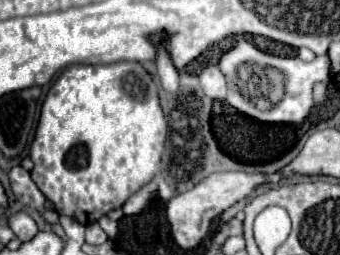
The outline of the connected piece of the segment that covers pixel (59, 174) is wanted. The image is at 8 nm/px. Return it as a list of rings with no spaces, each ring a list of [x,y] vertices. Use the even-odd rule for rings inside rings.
[[[121,61],[111,65],[69,65],[49,89],[43,105],[35,139],[29,147],[33,161],[31,179],[39,191],[55,205],[59,215],[89,225],[105,217],[147,185],[157,173],[161,161],[161,139],[165,139],[167,123],[159,105],[155,83],[141,63]]]

